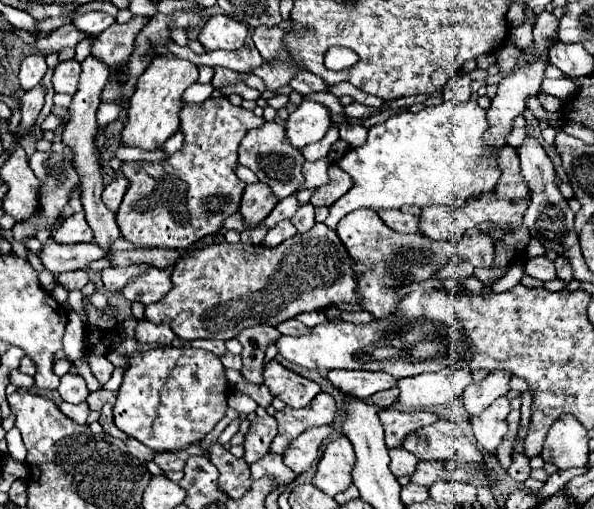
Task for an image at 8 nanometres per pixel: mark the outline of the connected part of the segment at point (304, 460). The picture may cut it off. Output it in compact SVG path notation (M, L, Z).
M327 423L323 427L311 427L305 433L299 435L299 439L295 439L295 443L291 443L291 447L283 453L283 461L287 467L291 467L297 475L307 471L311 467L311 463L317 459L319 455L319 447L327 437L335 435L335 427L333 423Z

